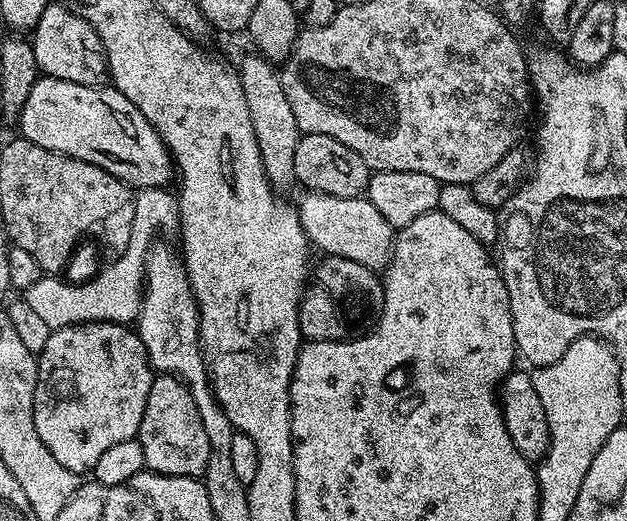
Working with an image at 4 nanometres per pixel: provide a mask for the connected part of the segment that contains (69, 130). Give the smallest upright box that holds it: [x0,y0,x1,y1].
[19,76,175,188]

